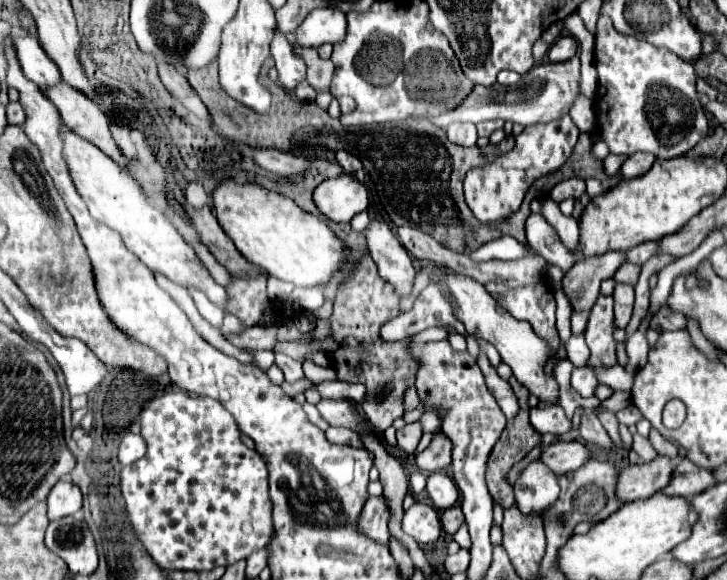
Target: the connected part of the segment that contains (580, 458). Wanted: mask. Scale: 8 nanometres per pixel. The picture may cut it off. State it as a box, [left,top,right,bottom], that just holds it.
[539,441,591,475]

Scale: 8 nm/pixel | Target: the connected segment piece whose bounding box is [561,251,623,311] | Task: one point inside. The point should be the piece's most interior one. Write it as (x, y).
(581, 283)

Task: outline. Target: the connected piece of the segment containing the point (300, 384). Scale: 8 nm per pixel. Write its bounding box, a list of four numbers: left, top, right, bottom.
[281,377,311,397]

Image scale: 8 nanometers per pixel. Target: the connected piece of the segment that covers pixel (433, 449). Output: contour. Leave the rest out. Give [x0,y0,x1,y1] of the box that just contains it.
[415,433,453,473]

